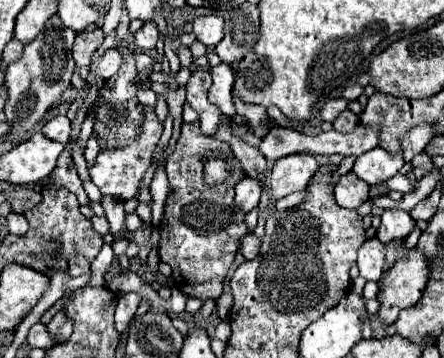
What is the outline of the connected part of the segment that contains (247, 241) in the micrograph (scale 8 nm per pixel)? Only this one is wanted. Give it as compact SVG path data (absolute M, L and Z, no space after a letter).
M246 233L240 241L240 253L244 255L244 259L254 259L258 249L260 249L260 239L254 233Z

